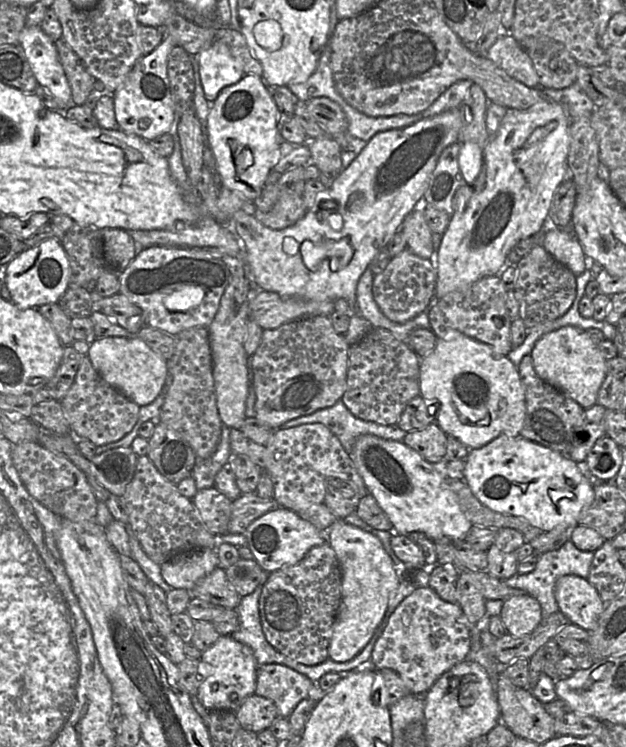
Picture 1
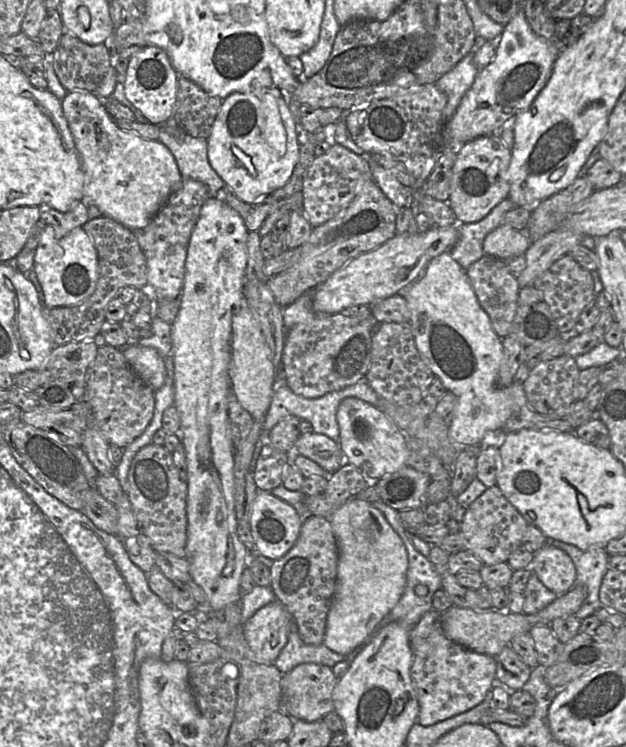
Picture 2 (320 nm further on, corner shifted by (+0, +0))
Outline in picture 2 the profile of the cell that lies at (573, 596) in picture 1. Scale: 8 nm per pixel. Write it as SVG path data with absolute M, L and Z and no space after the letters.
M548 541L534 552L534 558L526 569L535 572L541 582L558 596L576 584L577 573L572 558Z

